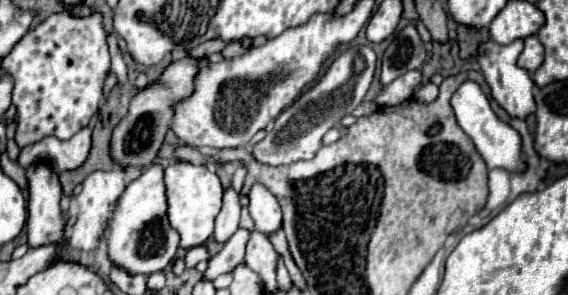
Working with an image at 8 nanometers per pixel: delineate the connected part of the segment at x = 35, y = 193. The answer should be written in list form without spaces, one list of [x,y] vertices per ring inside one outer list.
[[[48,163],[32,165],[26,171],[28,183],[30,183],[30,201],[28,201],[28,221],[26,221],[26,233],[28,233],[28,245],[40,247],[40,245],[56,245],[60,249],[68,237],[66,237],[66,217],[60,209],[60,195],[62,187],[58,183],[58,175],[52,171]]]

